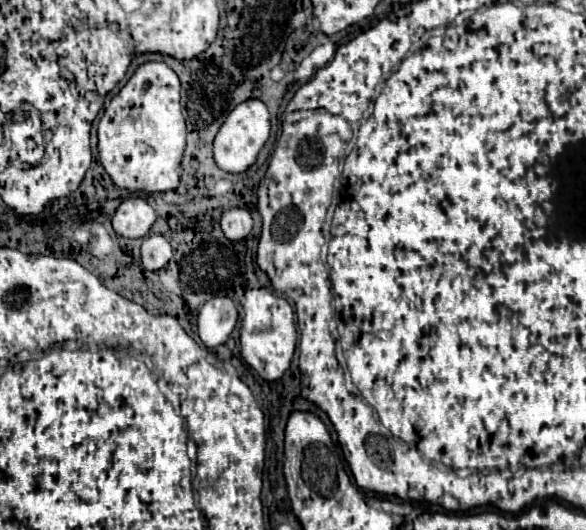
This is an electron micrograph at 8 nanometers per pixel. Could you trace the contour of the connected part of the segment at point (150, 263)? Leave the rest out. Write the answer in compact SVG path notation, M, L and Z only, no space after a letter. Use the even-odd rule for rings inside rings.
M164 235L144 237L140 251L142 251L142 265L148 271L158 271L172 259L172 247Z

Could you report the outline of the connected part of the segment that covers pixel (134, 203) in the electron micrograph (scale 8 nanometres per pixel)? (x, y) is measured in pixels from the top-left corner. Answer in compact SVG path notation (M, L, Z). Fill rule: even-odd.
M129 197L120 203L112 217L114 231L124 239L144 237L156 221L154 209L140 197Z

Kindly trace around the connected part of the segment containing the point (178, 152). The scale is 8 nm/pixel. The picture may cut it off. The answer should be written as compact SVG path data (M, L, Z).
M162 61L142 63L112 97L98 125L98 155L112 181L128 191L170 191L180 181L186 123L180 111L180 79Z

